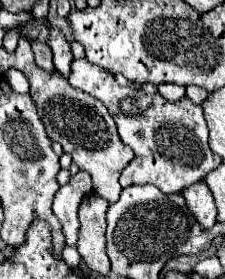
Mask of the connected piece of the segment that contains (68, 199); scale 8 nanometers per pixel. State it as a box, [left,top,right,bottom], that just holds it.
[52,171,92,245]

